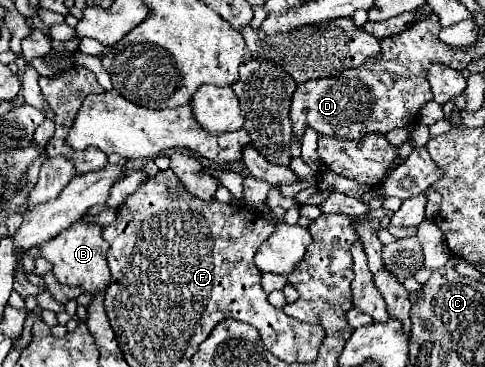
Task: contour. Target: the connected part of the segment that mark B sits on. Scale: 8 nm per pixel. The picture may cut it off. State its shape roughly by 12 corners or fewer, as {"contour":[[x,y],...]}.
{"contour":[[74,222],[40,252],[58,282],[106,290],[104,226]]}

